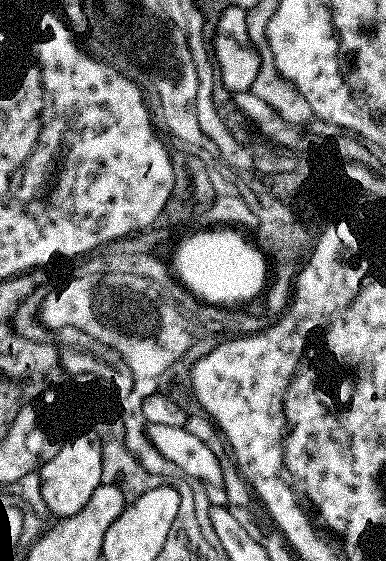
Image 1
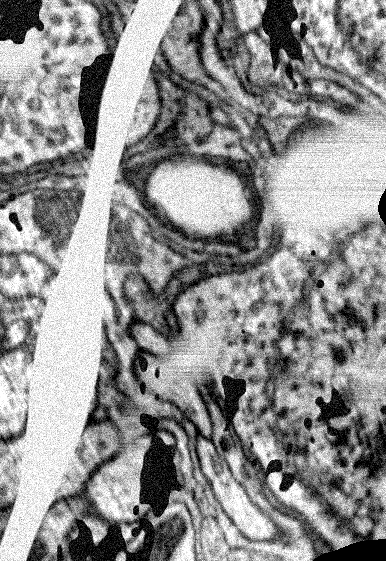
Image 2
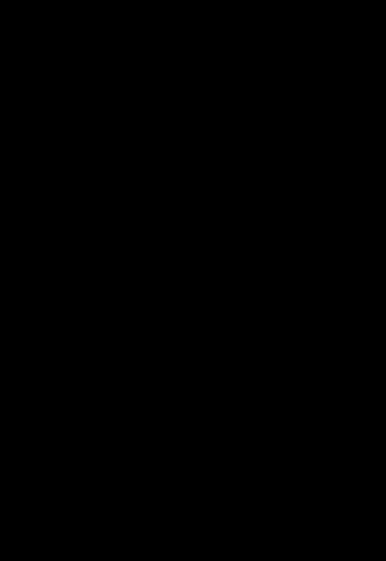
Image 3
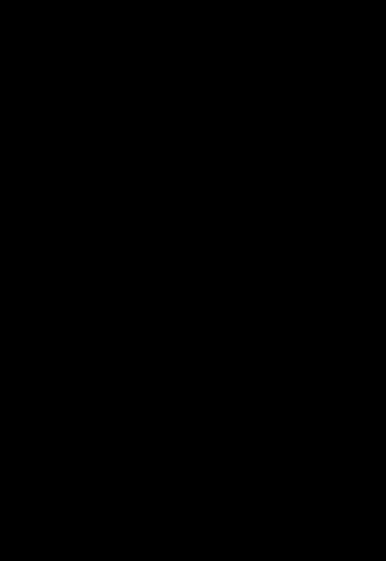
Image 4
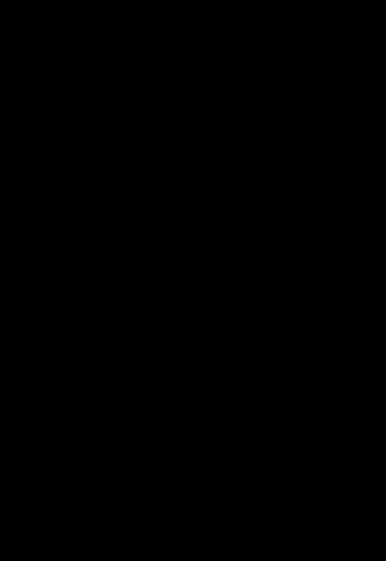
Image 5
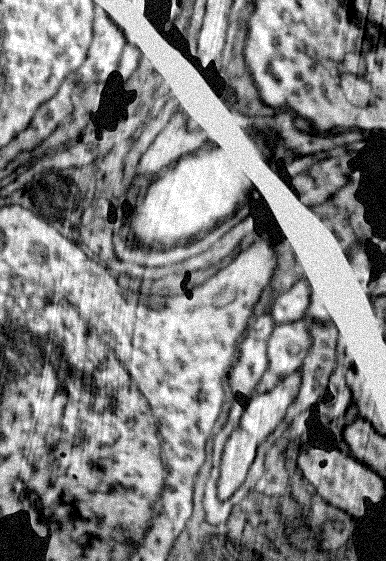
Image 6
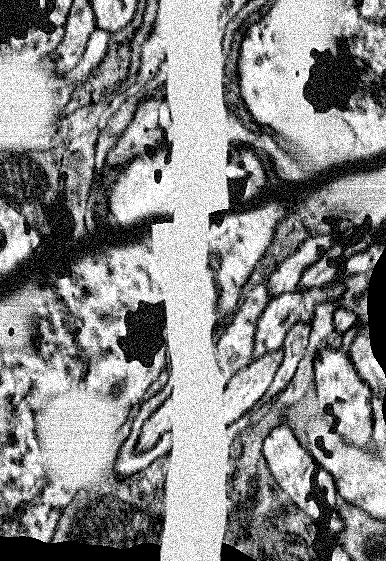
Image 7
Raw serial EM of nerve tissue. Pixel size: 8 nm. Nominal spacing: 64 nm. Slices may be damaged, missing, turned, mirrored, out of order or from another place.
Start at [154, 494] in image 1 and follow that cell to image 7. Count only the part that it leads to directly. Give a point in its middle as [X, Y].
[294, 471]

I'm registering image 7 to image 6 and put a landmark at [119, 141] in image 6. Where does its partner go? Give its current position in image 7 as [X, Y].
[81, 129]

